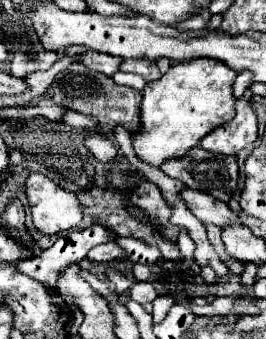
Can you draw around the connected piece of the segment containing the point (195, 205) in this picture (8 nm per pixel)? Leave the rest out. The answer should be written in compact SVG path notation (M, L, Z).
M183 190L183 200L187 202L189 210L205 224L211 222L211 224L217 224L219 228L239 224L239 216L235 212L231 212L231 208L225 202L215 200L211 194Z

